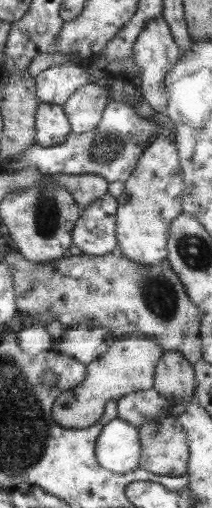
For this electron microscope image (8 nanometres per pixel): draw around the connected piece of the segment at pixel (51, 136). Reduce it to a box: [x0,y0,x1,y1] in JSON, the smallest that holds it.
[35,103,71,147]

